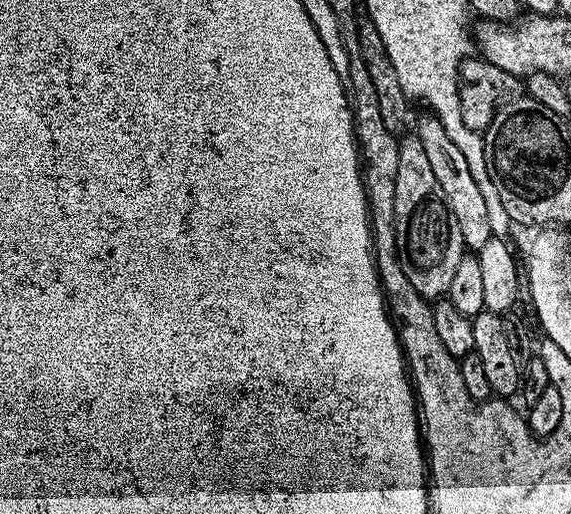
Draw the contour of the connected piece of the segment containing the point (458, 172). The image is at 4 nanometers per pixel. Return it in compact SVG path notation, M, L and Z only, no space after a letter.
M435 117L421 118L415 126L415 133L419 140L423 140L423 148L427 151L427 157L439 185L443 187L443 196L459 224L459 232L465 241L466 251L476 252L487 244L495 236L491 220L487 216L487 200L483 200L483 192L479 192L479 184L475 184L475 176L471 176L471 167L463 157L463 152L455 148L455 140L447 136L443 124Z

